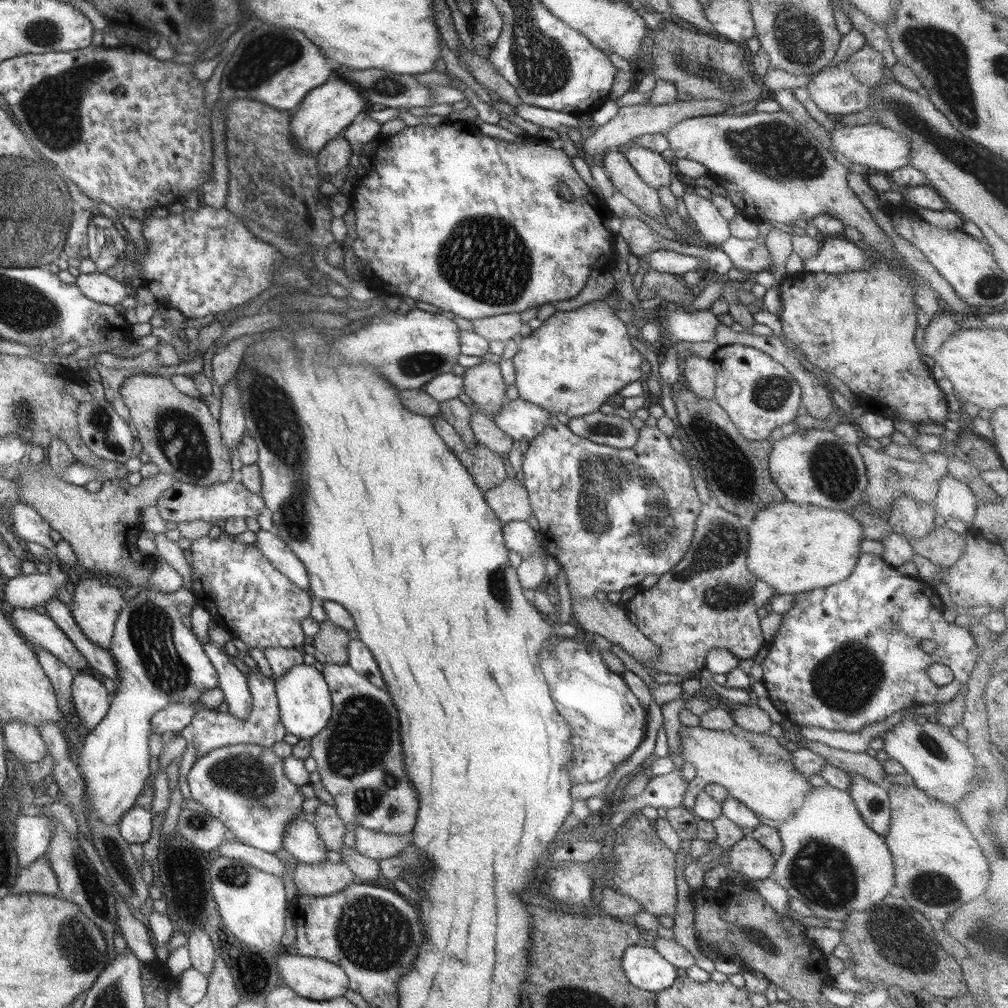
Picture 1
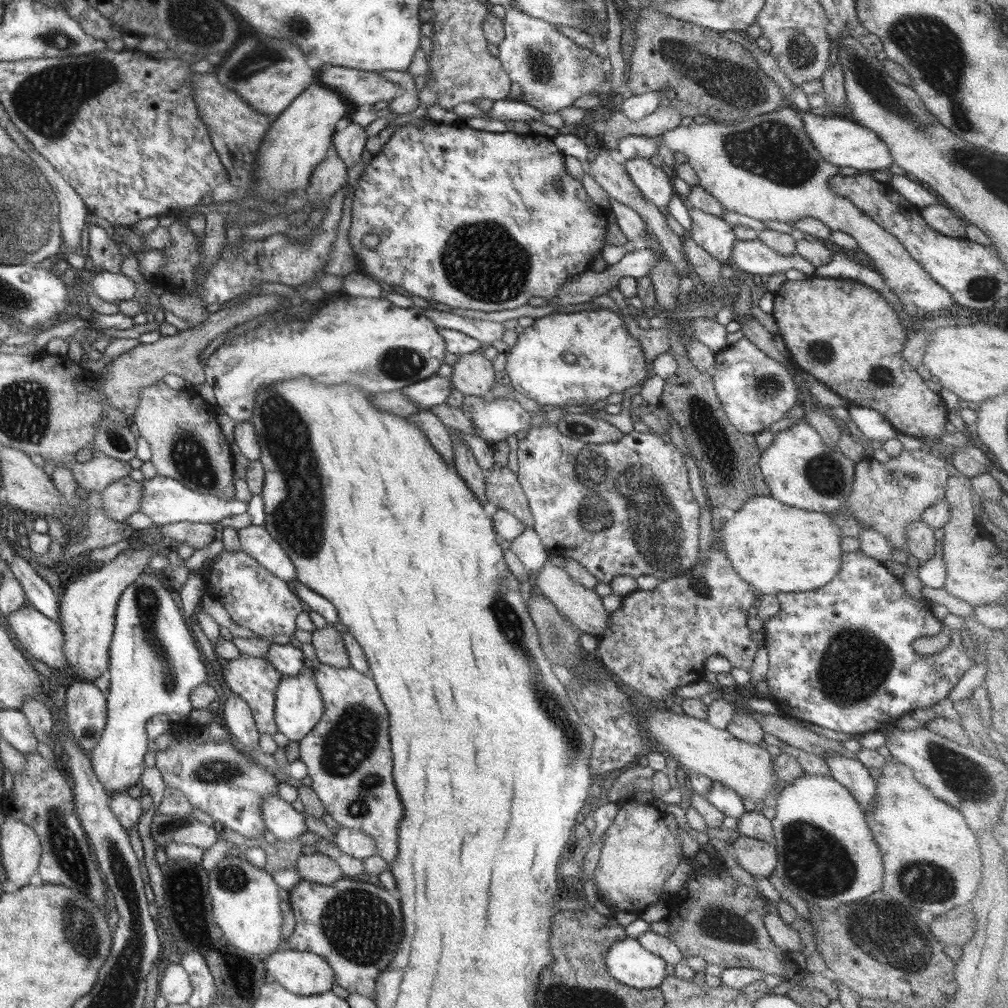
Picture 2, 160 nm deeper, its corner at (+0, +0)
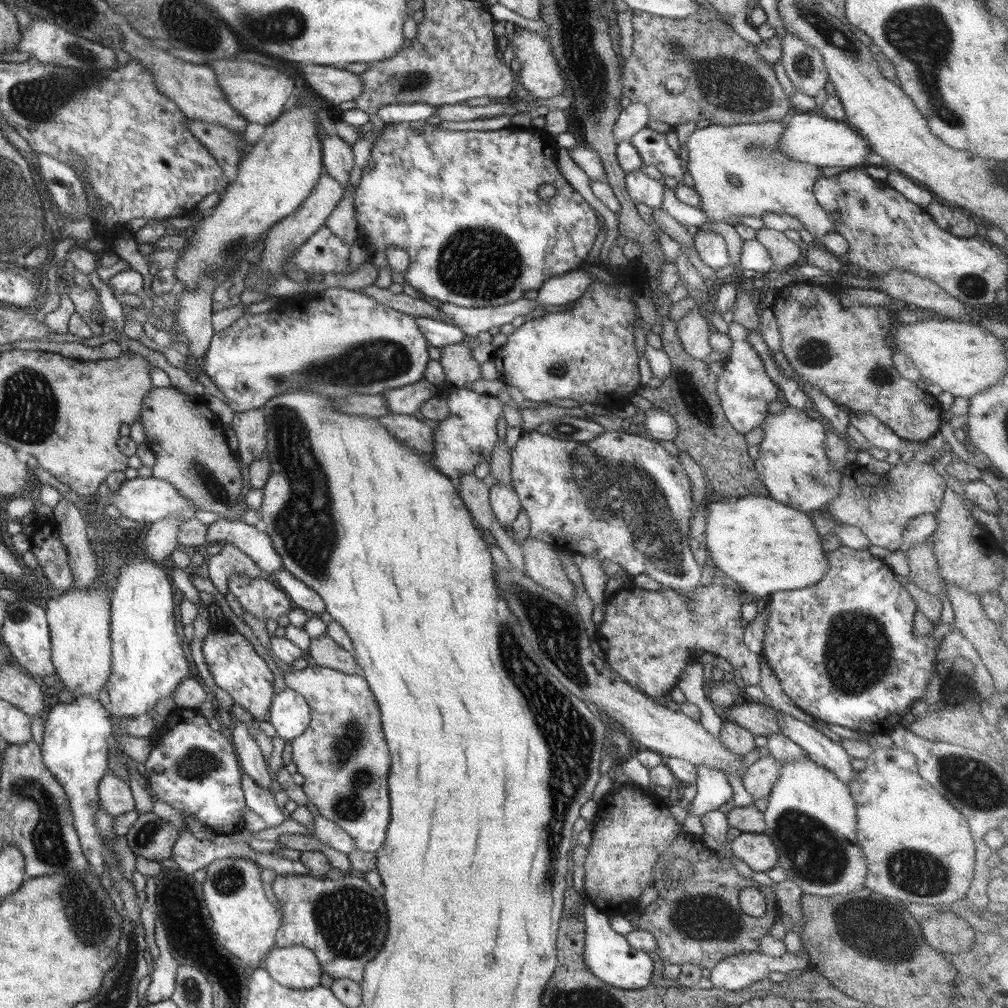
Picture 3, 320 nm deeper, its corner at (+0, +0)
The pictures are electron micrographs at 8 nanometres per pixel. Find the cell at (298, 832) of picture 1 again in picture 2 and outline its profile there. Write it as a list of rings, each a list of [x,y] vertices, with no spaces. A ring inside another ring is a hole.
[[[279,796],[266,798],[262,802],[262,818],[266,829],[280,842],[290,844],[292,840],[300,840],[300,836],[308,832],[304,814],[294,810],[291,804]]]

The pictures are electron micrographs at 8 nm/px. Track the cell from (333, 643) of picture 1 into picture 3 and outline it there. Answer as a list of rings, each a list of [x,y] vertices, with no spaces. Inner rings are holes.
[[[328,635],[311,639],[308,654],[317,665],[333,668],[346,674],[358,672],[352,653],[334,642]]]

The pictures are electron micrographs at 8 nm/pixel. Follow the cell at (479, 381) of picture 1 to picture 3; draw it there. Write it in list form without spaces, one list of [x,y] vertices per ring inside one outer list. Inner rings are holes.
[[[460,341],[440,349],[440,364],[444,369],[445,384],[462,388],[468,382],[481,378],[480,365],[473,358],[469,344]]]

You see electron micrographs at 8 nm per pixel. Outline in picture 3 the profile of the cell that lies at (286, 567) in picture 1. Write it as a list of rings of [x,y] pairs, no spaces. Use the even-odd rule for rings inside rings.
[[[220,519],[207,526],[206,545],[229,542],[244,551],[269,577],[282,567],[282,559],[271,538],[244,521]]]

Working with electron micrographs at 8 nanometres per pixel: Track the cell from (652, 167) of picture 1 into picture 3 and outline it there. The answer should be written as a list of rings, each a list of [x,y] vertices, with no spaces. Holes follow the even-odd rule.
[[[640,168],[626,173],[625,185],[628,194],[636,205],[644,204],[652,209],[662,209],[664,194],[662,184],[642,173]]]

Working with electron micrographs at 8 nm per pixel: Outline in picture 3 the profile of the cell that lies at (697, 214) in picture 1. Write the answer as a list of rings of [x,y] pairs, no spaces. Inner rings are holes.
[[[699,229],[694,235],[695,250],[700,255],[702,262],[707,264],[712,270],[718,270],[726,265],[730,265],[730,257],[726,250],[726,241],[714,231]]]

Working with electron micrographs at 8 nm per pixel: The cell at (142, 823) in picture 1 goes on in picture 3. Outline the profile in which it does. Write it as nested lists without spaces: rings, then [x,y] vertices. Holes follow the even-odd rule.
[[[112,772],[101,781],[98,796],[102,809],[114,817],[132,810],[136,811],[130,786]]]

